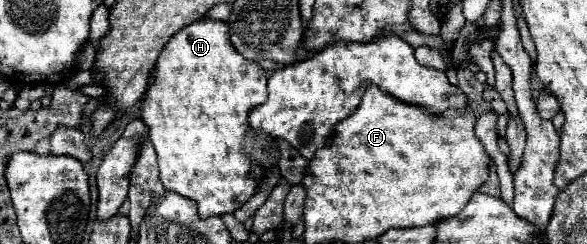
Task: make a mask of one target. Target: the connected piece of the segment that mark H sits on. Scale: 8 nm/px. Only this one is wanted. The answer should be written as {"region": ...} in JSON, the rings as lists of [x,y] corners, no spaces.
{"region":[[[202,19],[176,33],[158,57],[156,81],[148,87],[142,103],[142,121],[148,125],[150,141],[158,153],[160,181],[164,189],[196,201],[198,215],[202,219],[214,215],[222,217],[240,209],[258,189],[254,173],[250,173],[250,165],[258,163],[266,173],[280,159],[278,143],[256,135],[248,123],[250,109],[262,105],[266,99],[268,91],[264,69],[258,63],[244,59],[240,53],[234,53],[230,41],[226,41],[224,21]]]}

